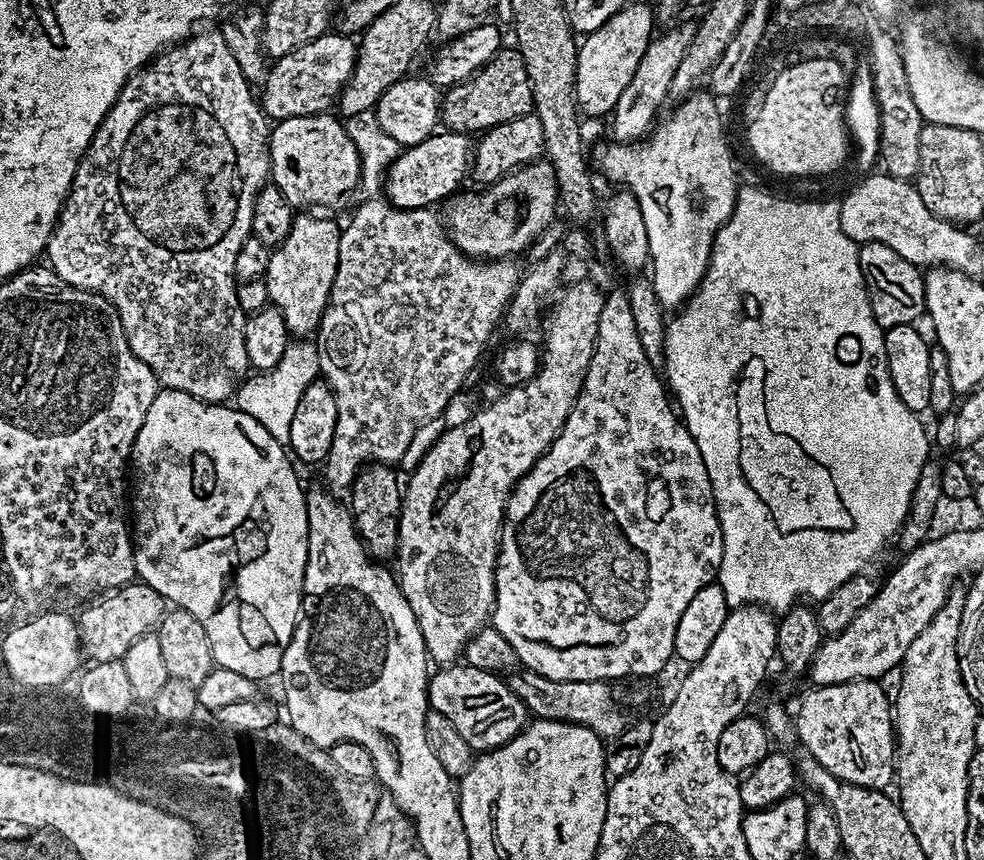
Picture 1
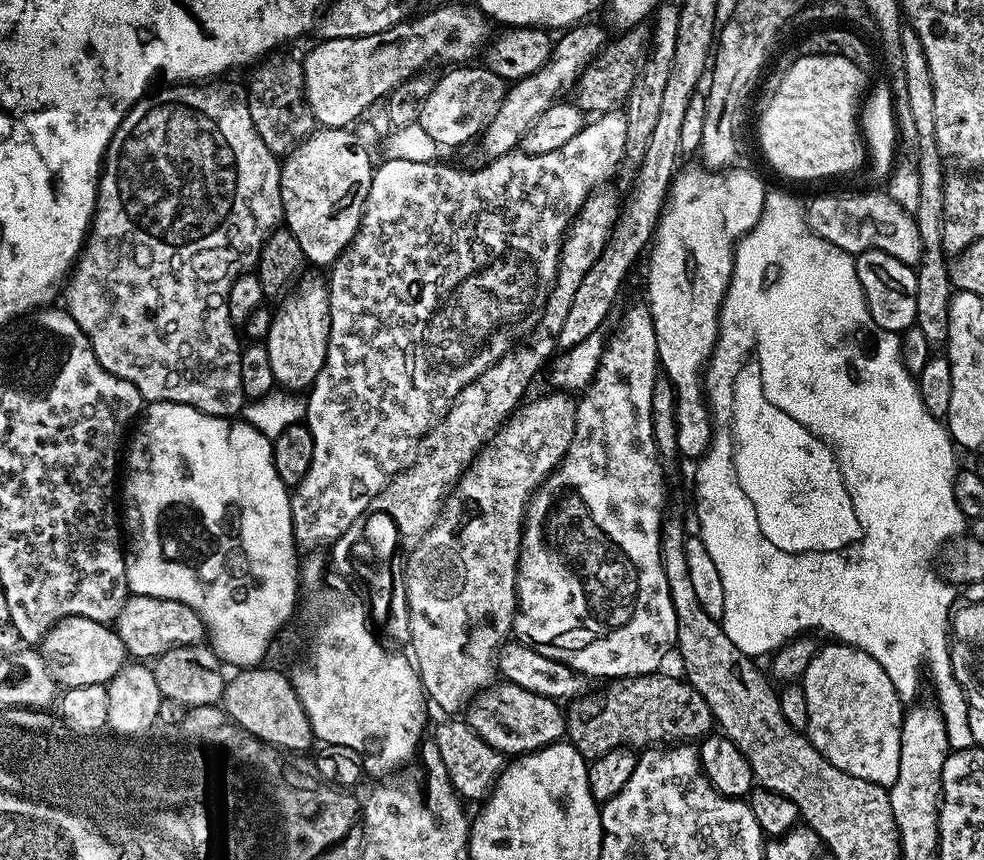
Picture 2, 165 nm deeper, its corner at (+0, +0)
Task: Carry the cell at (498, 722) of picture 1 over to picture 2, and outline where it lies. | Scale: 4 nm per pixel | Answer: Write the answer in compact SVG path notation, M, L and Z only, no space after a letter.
M507 682L501 685L501 688L493 687L485 691L470 708L472 729L485 742L494 746L502 754L510 752L512 754L509 755L521 756L536 752L548 744L557 743L565 737L567 715L557 701L542 698L541 695L533 694Z

